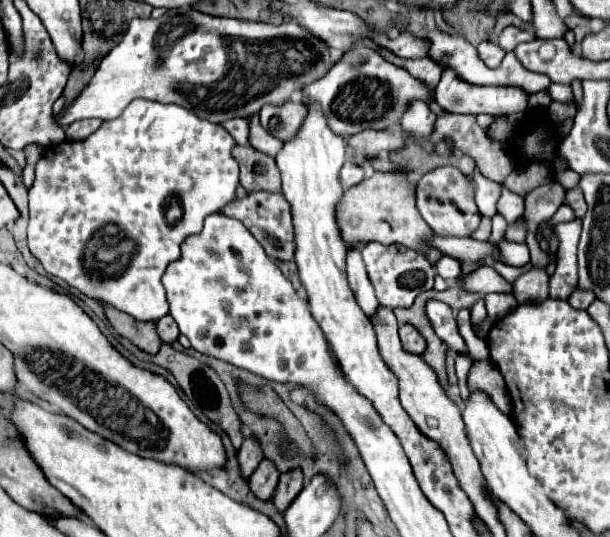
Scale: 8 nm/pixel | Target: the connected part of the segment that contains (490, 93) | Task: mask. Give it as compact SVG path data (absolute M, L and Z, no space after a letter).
M444 72L440 86L436 86L436 102L446 112L458 114L490 114L490 116L506 116L514 112L526 112L528 94L520 92L520 88L476 88L456 80L454 72Z

